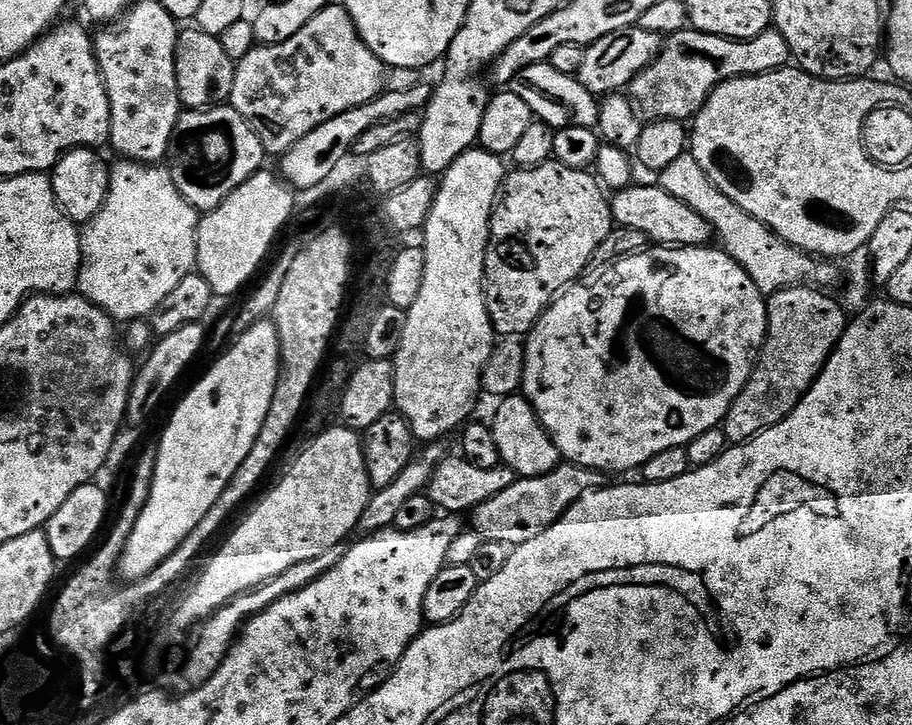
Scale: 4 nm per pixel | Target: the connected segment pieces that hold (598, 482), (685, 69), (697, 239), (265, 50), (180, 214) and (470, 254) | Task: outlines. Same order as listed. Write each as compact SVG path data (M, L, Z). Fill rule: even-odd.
M561 462L549 473L538 477L518 478L506 490L494 494L494 498L486 498L480 506L470 513L471 531L479 534L481 541L502 542L509 546L525 544L530 538L538 538L542 530L554 526L582 494L603 488L606 476L603 472L595 472L592 468L583 468L577 464Z
M770 26L749 40L731 40L695 30L676 32L667 37L654 63L637 74L630 85L630 99L641 117L649 121L679 120L688 122L722 82L739 76L757 76L789 67L792 51L782 34Z
M644 184L641 188L629 186L619 189L610 200L613 221L621 228L642 230L642 234L646 234L656 246L702 248L711 245L714 233L710 222L706 222L698 210L690 210L686 202L678 202L674 194L666 194L664 188L652 184Z
M329 2L321 12L314 14L314 18L310 18L310 22L306 22L306 26L302 26L302 30L298 30L298 34L294 34L294 38L286 38L286 42L278 42L277 44L259 45L252 48L250 54L246 54L246 58L238 61L234 74L234 90L232 91L230 107L238 110L238 114L242 114L242 118L252 127L254 134L258 134L265 153L283 154L289 152L302 138L306 138L306 134L310 134L315 128L322 126L322 122L330 122L330 118L334 118L354 106L362 106L366 102L375 100L381 92L385 91L385 88L386 65L376 57L374 50L370 50L370 46L366 46L366 42L360 37L354 26L350 14L344 9L343 3Z
M125 158L119 162L113 163L108 173L108 193L102 210L83 225L80 233L82 262L78 292L117 322L140 322L151 316L154 306L196 268L196 231L201 213L182 198L167 167Z
M479 146L462 153L442 173L436 201L422 229L426 274L422 278L418 298L414 298L412 305L406 309L406 331L402 334L402 346L396 351L392 369L395 411L412 427L417 441L443 441L447 432L455 433L459 426L469 423L471 416L468 415L476 408L476 395L482 392L480 376L494 347L494 333L484 297L484 263L488 253L488 235L492 229L492 210L506 179L504 163L501 157L485 152Z

